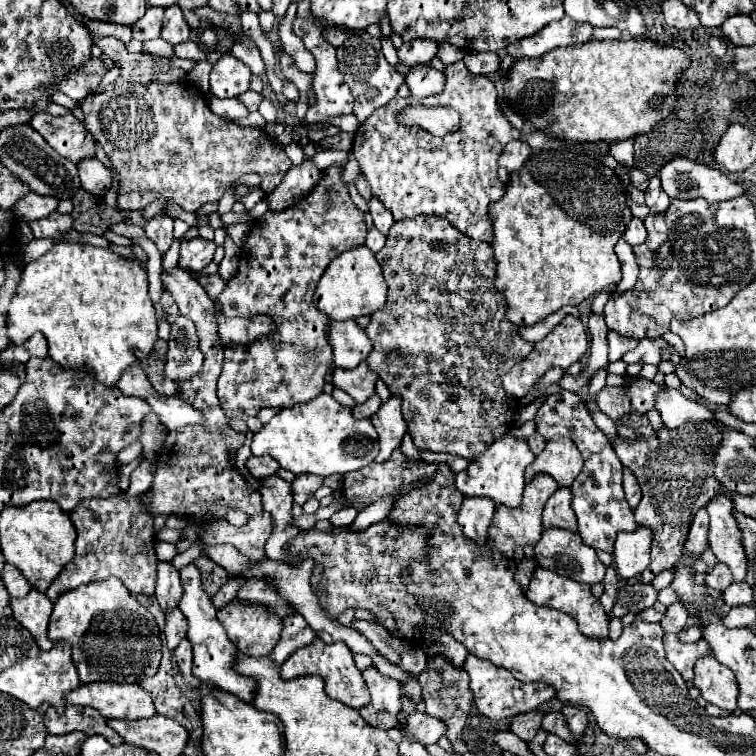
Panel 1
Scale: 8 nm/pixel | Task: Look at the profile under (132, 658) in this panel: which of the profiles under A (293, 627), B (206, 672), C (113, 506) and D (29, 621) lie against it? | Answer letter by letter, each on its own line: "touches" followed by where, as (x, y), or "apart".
A: apart
B: apart
C: touches (94, 581)
D: touches (48, 623)

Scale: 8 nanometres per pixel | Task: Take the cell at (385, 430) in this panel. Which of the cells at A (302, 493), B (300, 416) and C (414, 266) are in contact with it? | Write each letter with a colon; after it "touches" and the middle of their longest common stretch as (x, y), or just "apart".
A: apart
B: touches (377, 437)
C: touches (401, 410)

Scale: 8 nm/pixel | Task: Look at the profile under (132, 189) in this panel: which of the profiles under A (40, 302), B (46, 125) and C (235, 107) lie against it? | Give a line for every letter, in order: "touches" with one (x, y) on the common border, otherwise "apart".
A: apart
B: touches (90, 132)
C: touches (212, 110)

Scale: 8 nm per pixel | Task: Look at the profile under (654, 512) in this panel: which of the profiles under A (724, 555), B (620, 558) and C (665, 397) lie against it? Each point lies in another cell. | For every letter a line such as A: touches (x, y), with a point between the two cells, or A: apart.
A: touches (711, 498)
B: touches (650, 545)
C: touches (688, 423)

